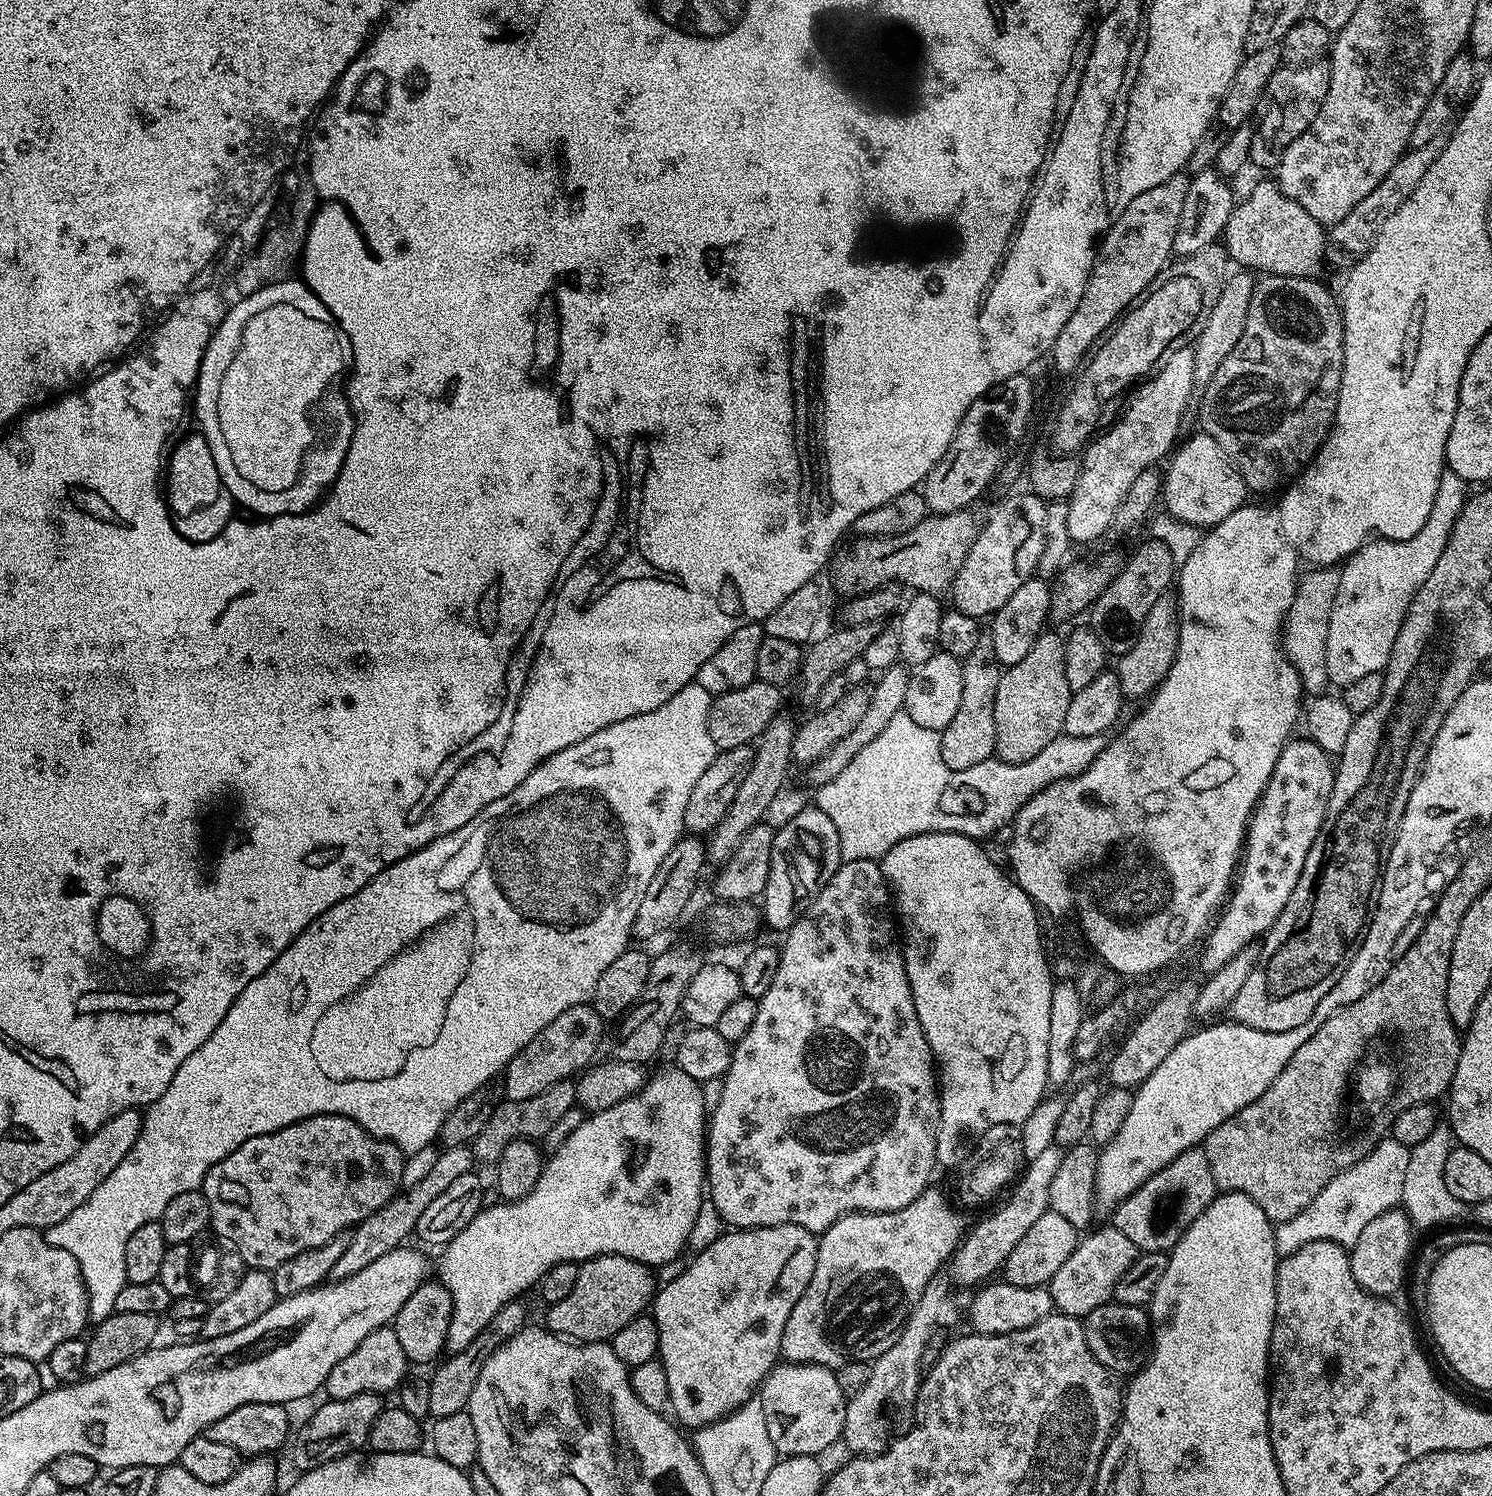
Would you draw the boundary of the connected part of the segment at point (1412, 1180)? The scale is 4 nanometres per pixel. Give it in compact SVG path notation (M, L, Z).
M1438 1126L1432 1131L1430 1138L1426 1138L1423 1142L1418 1142L1411 1148L1410 1167L1406 1170L1406 1183L1402 1186L1402 1211L1412 1221L1413 1229L1420 1230L1420 1228L1436 1227L1436 1229L1439 1229L1441 1226L1448 1226L1456 1222L1451 1222L1451 1220L1458 1219L1463 1212L1466 1212L1465 1205L1461 1204L1458 1198L1454 1198L1454 1194L1450 1194L1450 1189L1446 1187L1446 1178L1444 1177L1446 1174L1446 1158L1453 1146L1454 1137L1451 1127Z

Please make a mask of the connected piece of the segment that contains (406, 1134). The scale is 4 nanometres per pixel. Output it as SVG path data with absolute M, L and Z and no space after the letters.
M693 682L682 686L682 690L678 690L678 694L674 694L674 698L670 698L670 702L662 702L662 706L658 706L658 710L650 710L650 714L638 714L634 718L614 722L610 726L606 726L606 730L598 730L598 734L590 734L590 738L582 738L582 742L574 742L574 746L566 746L566 750L558 750L558 754L546 758L514 791L506 794L506 798L498 798L498 802L490 802L490 806L486 806L478 815L470 818L470 822L466 822L466 826L462 826L458 830L430 842L422 850L394 862L386 870L379 872L366 886L362 886L362 890L358 890L358 894L330 906L330 910L326 910L321 916L314 918L314 922L310 922L310 926L306 926L306 930L302 930L302 934L298 938L294 938L294 942L286 951L265 972L258 974L258 978L254 978L254 982L250 982L250 986L246 986L246 990L242 990L242 994L238 994L234 1006L230 1006L230 1010L226 1010L226 1018L222 1018L222 1022L218 1022L218 1030L214 1030L214 1034L210 1034L210 1038L206 1038L206 1042L202 1042L202 1046L198 1046L198 1050L194 1050L194 1054L190 1054L190 1058L186 1058L182 1062L182 1066L178 1066L170 1086L166 1086L166 1094L162 1094L162 1098L158 1098L153 1104L147 1105L140 1122L138 1142L134 1142L134 1146L130 1146L130 1154L126 1154L126 1158L122 1158L122 1162L118 1162L118 1166L114 1166L110 1178L106 1178L106 1182L102 1182L102 1186L98 1186L98 1190L94 1190L94 1194L90 1194L90 1198L86 1198L86 1202L82 1202L82 1206L78 1206L78 1210L72 1211L67 1218L62 1218L62 1222L43 1229L46 1242L50 1242L50 1246L70 1250L70 1254L74 1254L74 1258L78 1258L78 1266L82 1270L82 1278L88 1291L89 1317L93 1321L99 1322L116 1311L114 1302L118 1298L122 1286L128 1283L126 1278L126 1242L130 1242L134 1230L138 1230L138 1226L146 1226L146 1222L159 1220L166 1210L166 1206L170 1206L170 1201L178 1198L178 1194L197 1191L203 1185L210 1166L222 1162L222 1158L226 1158L226 1154L234 1154L234 1150L238 1150L238 1146L242 1146L242 1142L246 1142L250 1138L258 1138L262 1134L270 1134L274 1130L282 1130L294 1122L305 1120L311 1116L334 1114L358 1122L358 1126L365 1128L370 1135L398 1145L405 1154L422 1150L429 1147L439 1137L442 1122L446 1122L446 1114L450 1114L450 1110L454 1110L454 1106L458 1106L458 1102L462 1102L462 1098L470 1098L470 1094L474 1094L474 1090L478 1090L484 1084L493 1083L508 1067L508 1063L539 1032L546 1030L546 1026L550 1026L550 1022L554 1022L554 1018L558 1018L558 1014L566 1014L566 1010L570 1010L574 1006L589 1003L598 986L598 978L602 978L606 966L610 966L610 962L614 962L614 958L618 958L618 954L622 954L629 947L634 918L638 914L638 906L642 906L642 894L646 894L646 890L650 886L650 878L654 878L658 866L662 866L662 858L666 858L666 854L670 854L670 850L677 844L685 831L684 815L686 814L686 802L690 798L690 790L694 790L694 785L698 783L698 778L702 778L706 766L710 766L710 762L714 762L718 750L714 746L714 738L710 738L710 706L713 699L714 697L706 690L702 690L700 684Z

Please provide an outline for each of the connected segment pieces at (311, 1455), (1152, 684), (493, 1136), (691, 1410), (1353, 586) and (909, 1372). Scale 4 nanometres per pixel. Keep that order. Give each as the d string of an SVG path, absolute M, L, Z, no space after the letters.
M354 1394L354 1398L323 1401L324 1405L305 1422L300 1433L295 1433L291 1441L292 1464L297 1473L309 1472L349 1452L363 1449L368 1443L370 1426L378 1418L382 1407L381 1397L377 1394Z
M1168 594L1160 596L1158 602L1154 602L1150 614L1146 614L1146 622L1138 630L1132 649L1115 661L1114 671L1120 690L1129 701L1136 700L1139 696L1147 697L1164 681L1176 657L1179 629L1180 610L1175 599Z
M571 1079L559 1080L554 1086L542 1090L542 1094L529 1100L505 1099L494 1110L490 1122L486 1122L486 1130L482 1130L482 1134L478 1134L478 1138L472 1141L470 1147L475 1159L485 1160L488 1166L492 1166L499 1160L502 1150L510 1146L510 1142L515 1140L543 1141L550 1134L550 1130L554 1130L558 1118L562 1118L562 1114L566 1114L574 1107L577 1107L576 1086Z
M783 1224L782 1226L770 1226L769 1228L742 1228L739 1230L728 1230L725 1236L712 1240L688 1265L684 1272L680 1272L668 1285L657 1291L651 1305L650 1315L658 1326L658 1342L660 1350L658 1359L664 1364L666 1370L666 1383L670 1385L670 1398L668 1399L671 1411L676 1411L675 1419L685 1429L695 1430L705 1428L707 1424L728 1416L736 1408L741 1408L752 1396L757 1395L758 1389L763 1384L768 1373L776 1367L781 1359L780 1343L782 1334L786 1330L786 1318L790 1318L790 1310L798 1306L798 1298L810 1286L810 1278L814 1278L814 1266L816 1265L816 1246L818 1243L817 1233L806 1230L802 1226Z
M1445 470L1438 482L1438 494L1430 510L1430 518L1414 538L1405 540L1370 540L1353 556L1347 557L1339 569L1338 594L1330 606L1330 630L1326 630L1326 674L1329 685L1343 690L1366 674L1383 673L1394 650L1394 638L1410 610L1410 602L1422 582L1430 578L1446 542L1454 530L1454 522L1468 499L1469 489L1458 474Z
M937 1274L930 1278L930 1282L926 1282L918 1302L914 1302L903 1328L896 1335L894 1346L890 1346L890 1350L871 1361L872 1369L866 1386L862 1386L858 1394L847 1397L842 1444L852 1451L849 1453L856 1456L877 1456L884 1451L890 1443L888 1428L884 1425L884 1415L887 1414L888 1407L891 1404L896 1408L903 1404L915 1405L922 1379L922 1353L926 1351L926 1342L930 1342L930 1334L934 1334L934 1330L941 1327L940 1315L948 1304L950 1284L942 1277L943 1275Z

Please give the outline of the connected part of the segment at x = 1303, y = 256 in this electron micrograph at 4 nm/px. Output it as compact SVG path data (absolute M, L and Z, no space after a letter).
M1275 179L1260 180L1244 201L1233 207L1222 237L1229 261L1244 270L1270 276L1317 275L1326 260L1326 228L1306 214L1294 198L1283 192Z

